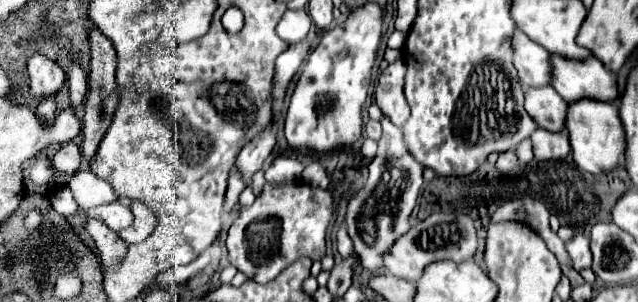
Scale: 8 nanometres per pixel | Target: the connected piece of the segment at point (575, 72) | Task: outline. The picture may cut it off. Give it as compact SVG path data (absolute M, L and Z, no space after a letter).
M551 55L551 85L567 101L583 97L613 101L617 97L617 75L609 73L595 57L583 61Z

